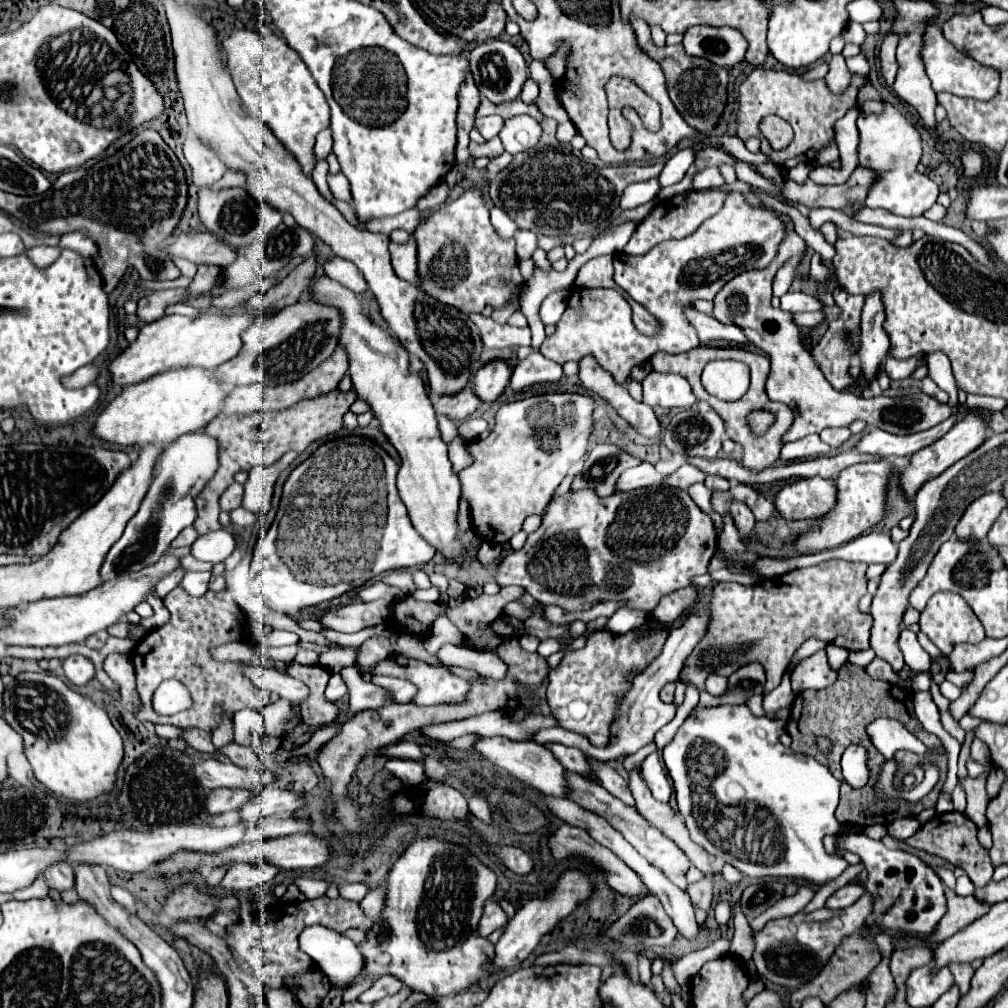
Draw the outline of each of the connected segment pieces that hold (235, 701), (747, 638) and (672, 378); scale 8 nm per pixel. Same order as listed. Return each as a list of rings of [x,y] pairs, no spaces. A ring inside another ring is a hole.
[[[180,587],[172,589],[164,599],[166,609],[170,611],[168,623],[158,629],[148,631],[146,637],[134,647],[132,663],[136,671],[136,693],[140,707],[134,713],[142,723],[170,723],[176,727],[200,727],[214,729],[220,717],[220,711],[236,713],[244,707],[254,707],[261,714],[268,703],[274,703],[278,695],[258,689],[242,671],[246,663],[242,661],[216,661],[210,655],[212,647],[238,641],[244,633],[244,617],[240,607],[234,603],[228,591],[208,591],[202,597],[190,597],[182,593]],[[164,679],[178,679],[190,691],[194,701],[192,709],[180,711],[170,717],[156,715],[152,709],[152,693]]]
[[[828,559],[816,567],[796,569],[782,577],[764,579],[760,585],[752,587],[723,582],[723,585],[718,585],[723,588],[714,593],[714,603],[710,605],[712,623],[708,635],[688,657],[680,679],[702,691],[710,673],[730,677],[742,665],[758,661],[764,665],[766,682],[763,694],[766,695],[780,685],[792,655],[812,635],[848,651],[869,649],[873,619],[870,613],[858,609],[858,601],[866,595],[864,573],[864,563]]]
[[[652,371],[644,381],[642,381],[642,397],[646,405],[650,407],[690,407],[698,403],[694,397],[690,385],[684,381],[680,375],[672,373],[656,373]]]

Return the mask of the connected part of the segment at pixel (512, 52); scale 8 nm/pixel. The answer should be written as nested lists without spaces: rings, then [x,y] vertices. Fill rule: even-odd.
[[[502,39],[486,41],[482,45],[476,45],[470,51],[468,59],[470,59],[474,81],[478,85],[478,91],[482,93],[482,97],[486,97],[488,101],[492,101],[496,105],[520,99],[522,85],[526,83],[528,73],[526,73],[526,61],[524,61],[522,53],[512,43],[502,41]]]

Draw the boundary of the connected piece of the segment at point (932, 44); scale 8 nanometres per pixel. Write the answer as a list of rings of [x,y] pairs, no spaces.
[[[928,25],[926,27],[926,37],[924,37],[924,49],[922,49],[922,59],[926,65],[926,75],[932,81],[932,89],[936,93],[948,91],[960,97],[970,97],[976,101],[990,101],[998,93],[998,71],[978,65],[972,57],[966,57],[966,53],[958,53],[946,37],[942,37],[940,25]]]

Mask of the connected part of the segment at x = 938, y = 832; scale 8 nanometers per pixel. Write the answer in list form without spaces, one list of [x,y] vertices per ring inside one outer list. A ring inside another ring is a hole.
[[[952,811],[952,813],[934,815],[934,819],[930,819],[926,825],[922,825],[916,835],[906,839],[906,843],[910,847],[914,847],[914,849],[922,849],[926,853],[938,855],[938,857],[950,861],[954,867],[962,867],[976,887],[984,887],[984,885],[988,885],[992,881],[994,867],[992,867],[992,861],[988,857],[988,849],[984,849],[978,843],[976,825],[968,817],[964,817],[962,813]]]

